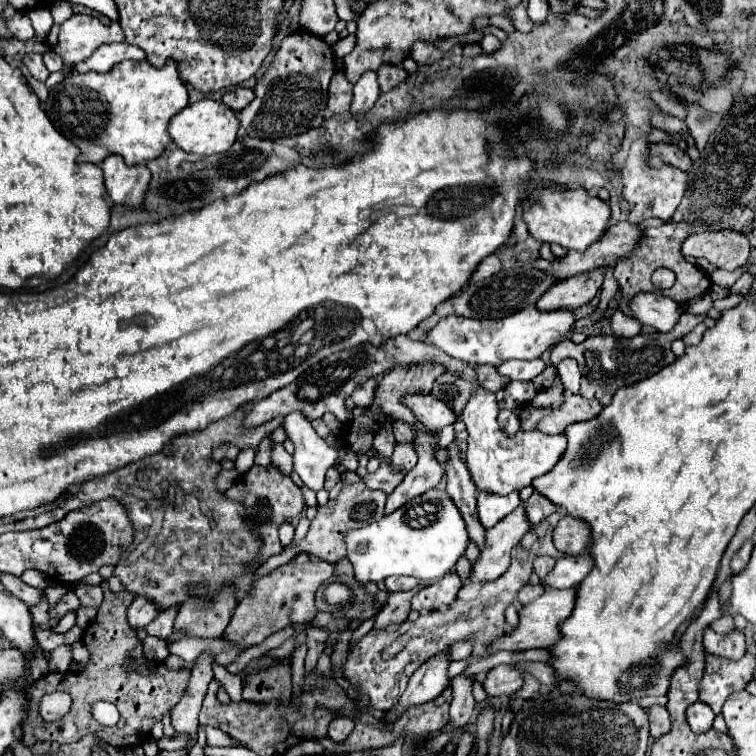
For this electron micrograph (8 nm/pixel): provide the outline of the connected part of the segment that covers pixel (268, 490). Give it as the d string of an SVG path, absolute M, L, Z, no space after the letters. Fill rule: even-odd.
M252 466L234 486L230 486L226 492L226 498L238 500L246 506L246 516L248 520L254 520L254 530L262 536L264 546L262 546L262 556L260 560L266 562L272 554L278 554L282 550L282 544L278 540L278 528L282 522L300 516L304 508L304 498L300 488L290 480L290 476L282 474L280 468L276 466Z

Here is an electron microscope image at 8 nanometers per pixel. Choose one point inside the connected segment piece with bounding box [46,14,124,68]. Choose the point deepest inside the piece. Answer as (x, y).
(80, 35)

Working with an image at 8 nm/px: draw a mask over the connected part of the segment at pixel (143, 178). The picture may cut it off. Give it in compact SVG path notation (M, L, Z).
M108 156L102 164L106 192L112 204L122 204L126 208L142 208L146 188L150 184L150 170L146 166L126 166L120 156Z

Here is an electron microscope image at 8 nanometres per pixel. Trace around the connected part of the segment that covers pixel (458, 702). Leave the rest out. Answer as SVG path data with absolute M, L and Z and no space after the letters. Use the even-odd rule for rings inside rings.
M460 674L450 680L452 686L452 704L450 704L450 722L454 726L466 726L470 716L474 714L476 702L472 698L472 686L478 680L478 676Z

